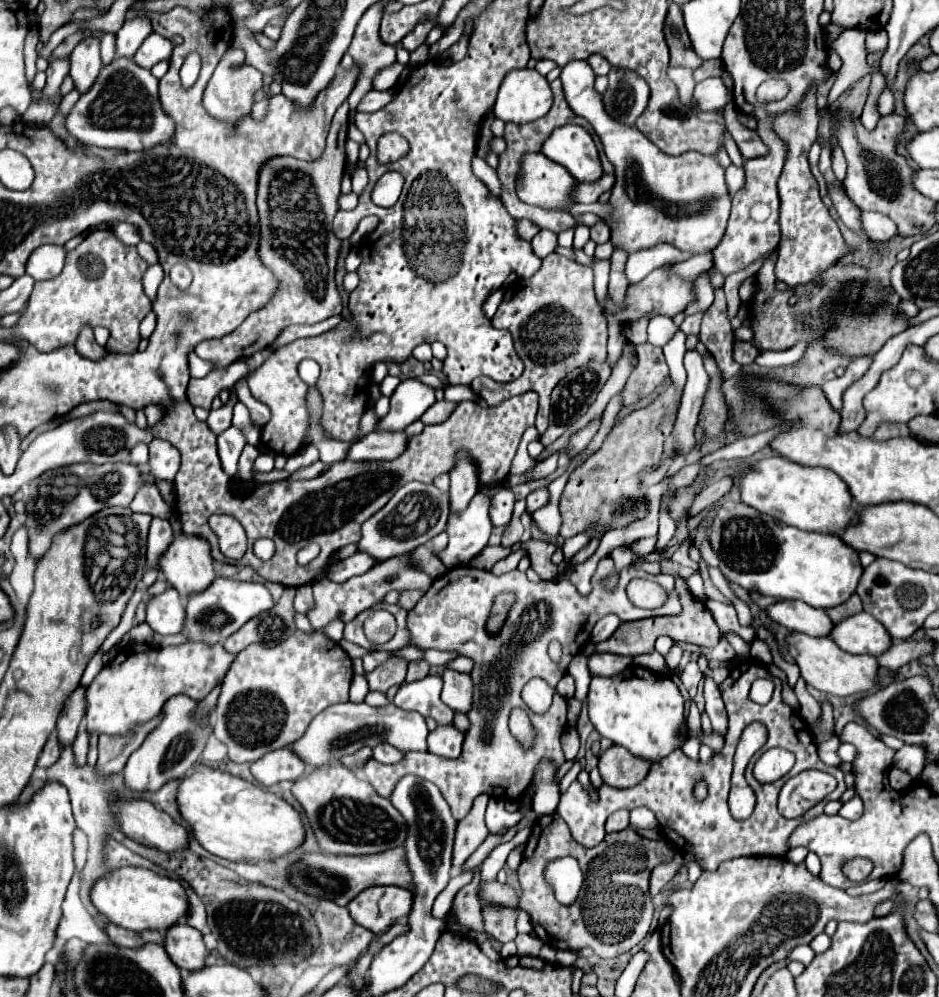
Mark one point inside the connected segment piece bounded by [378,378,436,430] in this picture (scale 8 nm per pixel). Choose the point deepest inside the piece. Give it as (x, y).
(411, 398)

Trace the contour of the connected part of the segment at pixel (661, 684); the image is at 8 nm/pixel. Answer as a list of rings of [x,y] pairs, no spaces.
[[[630,664],[630,668],[610,678],[592,676],[586,704],[594,728],[604,738],[624,746],[642,760],[658,762],[666,758],[666,754],[682,748],[686,742],[686,736],[682,734],[686,728],[684,698],[678,686],[672,678],[658,676],[642,666]]]

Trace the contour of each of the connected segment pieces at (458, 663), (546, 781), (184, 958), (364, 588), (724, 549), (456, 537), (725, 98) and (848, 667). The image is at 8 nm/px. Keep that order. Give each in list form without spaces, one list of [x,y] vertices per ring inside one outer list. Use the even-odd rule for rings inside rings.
[[[458,656],[458,658],[450,660],[444,668],[452,668],[452,670],[460,670],[460,672],[470,672],[472,670],[472,660],[464,658],[464,656]]]
[[[544,762],[534,778],[536,782],[536,794],[532,798],[532,810],[538,818],[542,816],[550,816],[556,812],[556,804],[560,800],[560,792],[558,792],[558,786],[552,784],[552,776],[554,776],[554,768]]]
[[[188,924],[172,926],[166,932],[164,948],[166,948],[170,960],[182,972],[202,970],[206,966],[208,956],[210,956],[210,950],[206,948],[206,944],[202,940],[202,934]]]
[[[404,554],[402,558],[388,558],[386,562],[378,562],[366,574],[354,576],[354,578],[342,582],[342,584],[334,584],[328,578],[324,578],[320,582],[314,582],[312,584],[312,590],[314,590],[314,606],[306,614],[308,620],[310,620],[310,624],[312,624],[312,628],[314,630],[322,630],[324,626],[328,626],[334,620],[350,622],[360,612],[382,604],[384,596],[388,592],[392,592],[392,590],[406,590],[406,588],[416,588],[416,590],[422,590],[422,592],[430,590],[432,578],[428,574],[422,574],[422,570],[414,570],[414,566],[406,566],[406,558],[408,556],[410,554]]]
[[[724,502],[714,516],[712,524],[712,548],[720,556],[720,570],[726,578],[740,584],[746,590],[756,590],[764,596],[776,596],[786,600],[802,600],[814,608],[832,608],[846,602],[858,588],[862,576],[862,564],[858,562],[858,552],[852,546],[846,546],[842,538],[836,534],[820,534],[820,532],[804,532],[794,526],[786,526],[758,510]]]
[[[478,492],[472,502],[468,504],[468,508],[464,512],[451,513],[450,520],[448,520],[448,546],[446,550],[440,554],[440,560],[448,566],[448,568],[454,568],[454,566],[466,566],[486,544],[488,544],[488,538],[492,534],[492,522],[490,522],[490,496],[488,494],[482,494]]]
[[[706,78],[694,88],[694,98],[698,100],[700,110],[712,112],[724,108],[732,100],[732,92],[724,86],[722,78]]]
[[[794,632],[788,638],[788,652],[800,666],[802,678],[814,686],[820,692],[832,694],[832,696],[852,696],[852,694],[864,694],[878,686],[878,662],[874,656],[856,656],[850,652],[840,650],[840,646],[830,636],[806,636],[800,632]]]

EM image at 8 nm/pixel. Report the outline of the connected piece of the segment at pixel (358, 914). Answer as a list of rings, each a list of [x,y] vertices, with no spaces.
[[[374,886],[360,892],[348,904],[348,910],[360,926],[380,934],[400,918],[410,916],[412,902],[414,896],[410,890],[398,886]]]

